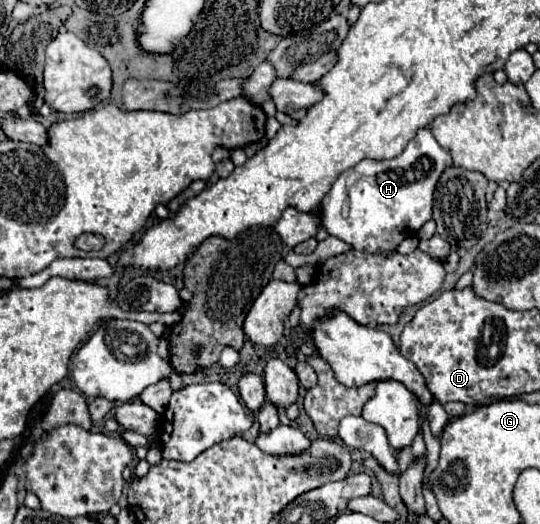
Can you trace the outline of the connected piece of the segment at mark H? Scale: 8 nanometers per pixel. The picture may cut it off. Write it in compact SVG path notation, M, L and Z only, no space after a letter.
M421 129L399 157L387 161L365 159L343 171L321 201L321 223L329 235L339 237L353 249L365 253L395 251L405 237L415 235L431 219L435 185L449 165L449 151L435 141L429 129Z

